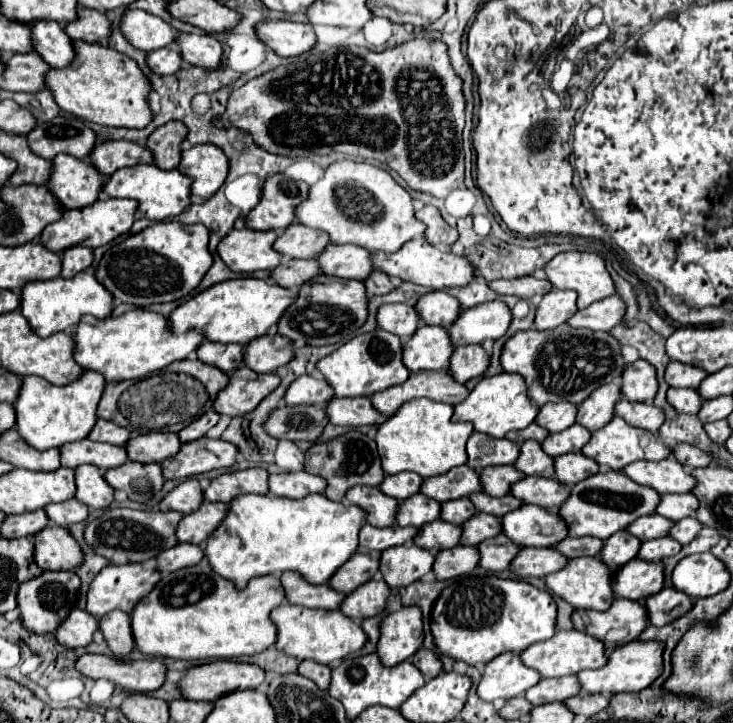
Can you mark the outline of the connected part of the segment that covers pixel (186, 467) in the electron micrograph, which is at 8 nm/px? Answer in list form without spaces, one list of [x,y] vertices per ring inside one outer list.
[[[199,438],[181,444],[173,458],[161,462],[165,480],[183,480],[193,474],[203,474],[213,468],[227,468],[235,462],[237,448],[225,440]]]

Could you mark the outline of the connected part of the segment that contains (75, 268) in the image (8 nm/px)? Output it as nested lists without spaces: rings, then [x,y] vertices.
[[[73,246],[61,254],[61,278],[73,278],[93,262],[93,250],[85,246]]]

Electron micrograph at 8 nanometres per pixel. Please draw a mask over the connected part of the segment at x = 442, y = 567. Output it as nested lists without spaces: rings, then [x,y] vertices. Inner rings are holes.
[[[453,546],[449,550],[439,550],[433,562],[433,572],[437,580],[457,578],[471,572],[479,562],[479,552],[475,546]]]

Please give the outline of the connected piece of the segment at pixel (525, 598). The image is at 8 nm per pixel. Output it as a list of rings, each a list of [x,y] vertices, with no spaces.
[[[463,576],[449,584],[431,610],[431,634],[435,646],[455,660],[471,666],[487,664],[503,652],[523,652],[535,642],[555,634],[557,606],[549,592],[525,580],[501,580],[495,576]]]

